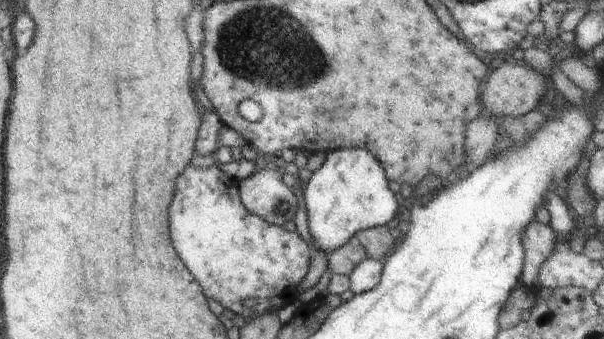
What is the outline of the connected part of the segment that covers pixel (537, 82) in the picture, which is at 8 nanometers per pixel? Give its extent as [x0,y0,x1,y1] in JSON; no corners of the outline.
[480,61,546,123]

